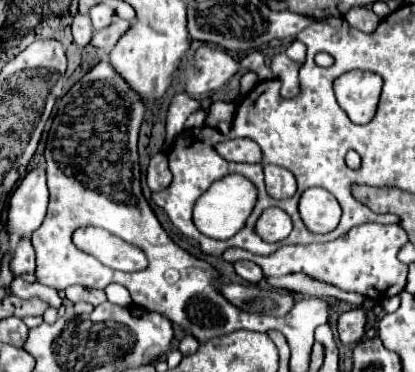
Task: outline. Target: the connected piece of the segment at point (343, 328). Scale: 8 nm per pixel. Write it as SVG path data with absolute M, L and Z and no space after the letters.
M361 308L343 312L337 320L337 332L343 344L359 342L365 336L365 312Z

